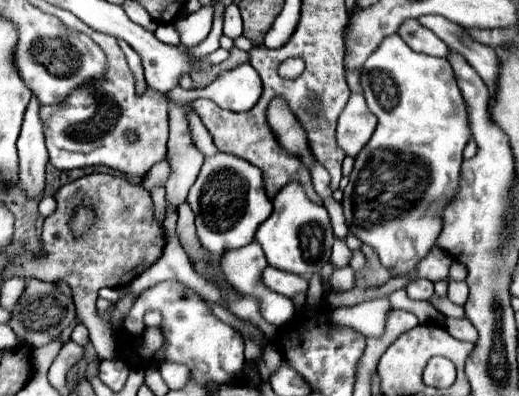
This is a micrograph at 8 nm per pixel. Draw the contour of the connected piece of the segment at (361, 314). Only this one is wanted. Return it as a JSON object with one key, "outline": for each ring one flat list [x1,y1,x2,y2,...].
{"outline":[[373,299,359,303,355,307,337,307,329,311,329,317,335,325,345,325,361,331,363,335,377,337,385,329,385,313,391,309,387,299]]}

